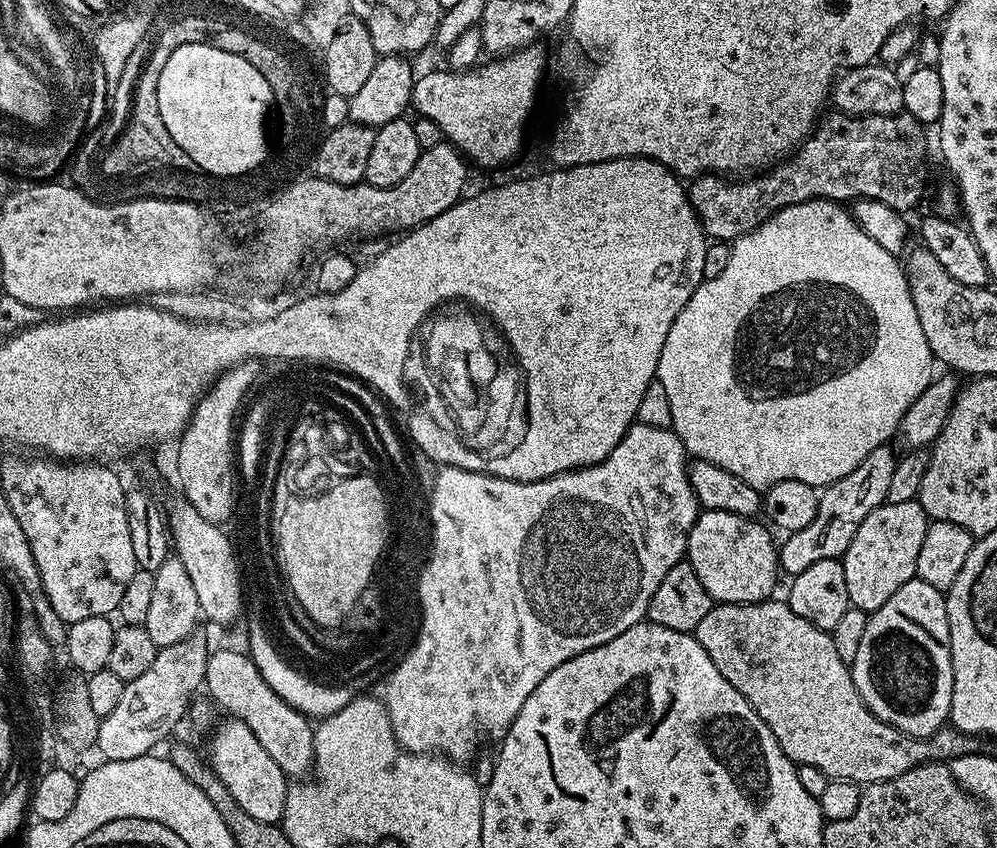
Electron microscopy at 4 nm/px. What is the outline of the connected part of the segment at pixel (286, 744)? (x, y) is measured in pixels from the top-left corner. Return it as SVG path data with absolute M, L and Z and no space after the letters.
M236 648L209 651L203 687L206 692L208 688L217 706L226 711L224 713L248 727L250 734L254 734L254 738L258 738L258 743L265 748L266 754L278 762L285 776L300 778L313 771L316 738L313 721L288 705L263 681L247 651L239 652Z

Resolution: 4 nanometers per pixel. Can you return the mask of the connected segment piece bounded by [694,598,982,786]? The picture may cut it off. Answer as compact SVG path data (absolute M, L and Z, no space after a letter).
M776 599L759 600L756 604L713 603L712 609L706 614L706 618L702 618L702 622L698 622L694 635L700 645L706 650L706 654L710 654L710 662L714 662L714 666L718 666L718 674L722 674L722 678L726 678L726 682L730 682L730 686L734 686L734 690L738 690L738 694L742 694L742 698L746 698L746 702L750 702L750 706L754 706L758 718L762 718L762 722L766 722L766 726L770 726L770 734L774 734L778 746L782 746L782 750L792 760L793 764L797 766L802 764L814 766L817 770L822 770L822 774L826 774L829 780L853 780L855 784L867 786L869 784L876 784L879 780L898 778L898 774L906 774L906 770L914 770L920 764L951 762L958 756L981 751L981 741L977 737L967 736L965 732L959 732L958 729L951 726L939 728L930 738L917 738L915 736L908 736L894 726L882 722L862 702L862 698L852 681L852 669L846 662L842 662L831 635L825 629L806 622L806 618L798 618L787 602L783 599Z

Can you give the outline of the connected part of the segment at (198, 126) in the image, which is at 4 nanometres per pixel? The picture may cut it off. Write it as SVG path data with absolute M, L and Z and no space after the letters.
M212 42L178 46L158 80L162 118L170 122L172 133L178 134L189 150L217 172L241 171L259 161L260 133L266 128L272 103L268 79L246 58L227 53Z

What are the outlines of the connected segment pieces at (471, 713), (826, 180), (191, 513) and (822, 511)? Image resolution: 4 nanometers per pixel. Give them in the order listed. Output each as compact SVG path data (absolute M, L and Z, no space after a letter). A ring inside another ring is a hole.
M633 423L622 442L618 442L618 446L614 446L614 450L610 450L602 462L589 468L576 468L573 472L559 472L557 476L538 482L518 482L490 476L485 471L441 467L432 484L430 544L436 547L436 560L432 560L432 568L428 568L428 576L424 576L424 604L428 604L428 624L424 624L423 637L414 655L411 659L401 659L387 681L392 688L391 701L386 707L400 747L408 752L439 754L453 762L471 761L481 751L480 744L486 743L488 736L493 742L499 741L511 728L526 698L538 690L538 682L542 682L550 670L562 666L562 662L574 658L580 652L602 646L610 642L610 638L618 638L618 634L630 630L630 626L641 623L647 617L650 598L654 590L658 590L658 582L670 574L678 561L685 559L690 530L702 511L692 483L688 480L689 467L690 460L684 451L684 444L671 428L655 428L637 423ZM428 580L436 580L436 584L432 584L432 592L428 592Z
M839 110L833 113L833 116L825 115L817 123L814 134L783 162L767 169L766 174L756 174L751 178L725 178L720 174L695 177L687 185L686 191L705 233L713 241L731 242L752 232L762 222L769 220L775 212L781 212L786 206L794 206L807 200L877 200L886 202L902 213L907 213L908 208L914 207L923 198L924 183L928 180L928 168L924 165L924 151L928 148L927 142L924 141L925 125L919 124L907 114L845 116Z
M177 498L172 509L167 509L166 523L170 533L170 544L174 554L186 566L190 582L198 594L198 606L203 619L216 624L232 624L241 619L245 611L244 585L242 571L238 563L238 552L233 541L223 532L219 523L202 518L189 500Z
M885 446L866 454L862 462L846 478L838 478L838 482L828 485L820 492L818 514L814 514L814 522L806 526L806 530L791 533L785 544L778 548L780 572L789 576L802 574L806 566L814 566L814 562L823 560L840 560L850 546L854 534L858 534L858 526L866 522L866 514L870 514L878 505L885 503L890 490L890 478L894 478L894 470L898 459L897 453Z

